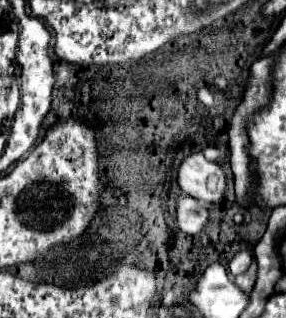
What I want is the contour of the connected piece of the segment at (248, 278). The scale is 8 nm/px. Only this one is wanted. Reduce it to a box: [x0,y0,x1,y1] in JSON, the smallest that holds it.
[235,262,257,294]

